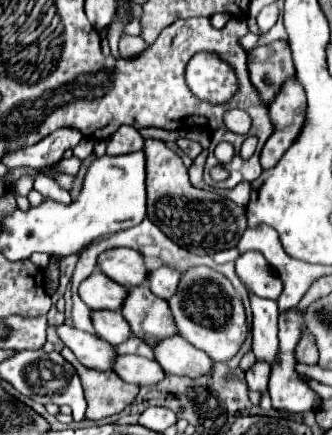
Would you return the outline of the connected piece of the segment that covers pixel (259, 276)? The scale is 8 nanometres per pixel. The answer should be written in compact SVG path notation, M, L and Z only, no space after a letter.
M248 250L238 256L236 272L246 288L260 298L278 300L282 294L282 280L270 272L270 264L256 250Z

